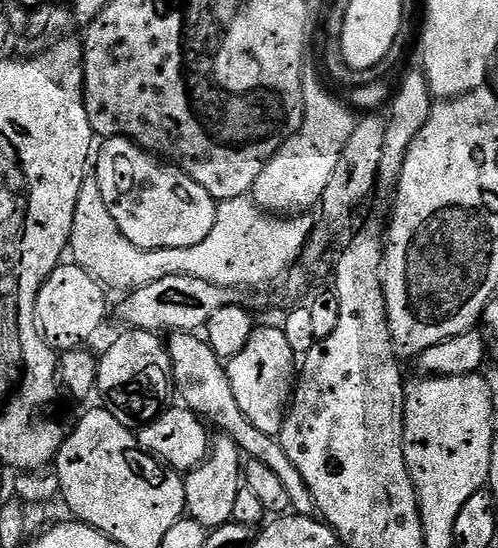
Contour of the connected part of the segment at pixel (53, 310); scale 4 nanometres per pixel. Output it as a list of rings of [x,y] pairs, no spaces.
[[[61,263],[44,281],[42,291],[36,296],[36,322],[48,344],[57,351],[79,349],[104,325],[108,313],[105,286],[75,263]]]

